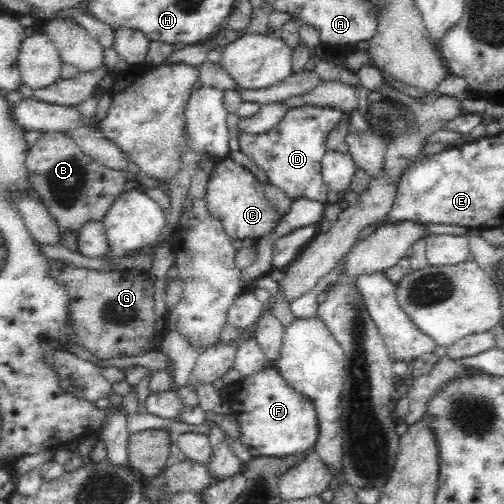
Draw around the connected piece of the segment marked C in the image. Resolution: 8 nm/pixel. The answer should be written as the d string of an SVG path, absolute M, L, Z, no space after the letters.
M228 157L215 163L209 174L206 191L206 210L210 216L217 218L226 234L232 239L259 239L270 234L280 221L280 214L264 196L264 184L246 168Z

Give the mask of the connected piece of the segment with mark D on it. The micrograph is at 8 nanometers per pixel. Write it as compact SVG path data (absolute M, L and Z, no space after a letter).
M299 106L286 111L281 121L262 134L237 132L240 151L252 158L264 170L270 184L285 192L291 200L309 198L326 203L329 188L324 182L322 158L329 151L326 140L333 126L339 122L343 110L324 106Z

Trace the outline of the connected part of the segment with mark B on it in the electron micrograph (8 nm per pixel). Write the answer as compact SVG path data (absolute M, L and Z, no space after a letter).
M44 132L35 143L26 152L25 167L31 186L43 200L59 234L78 232L90 220L102 221L114 200L124 192L124 175L96 163L64 132Z

